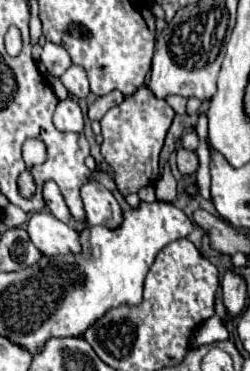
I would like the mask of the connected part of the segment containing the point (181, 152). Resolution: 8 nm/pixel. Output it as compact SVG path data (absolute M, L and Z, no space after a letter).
M183 147L177 149L177 167L181 175L191 175L191 171L197 171L199 161L195 151L185 151Z

